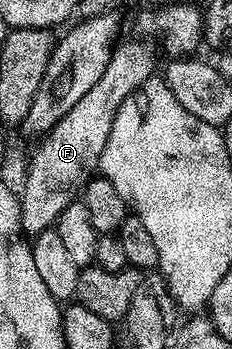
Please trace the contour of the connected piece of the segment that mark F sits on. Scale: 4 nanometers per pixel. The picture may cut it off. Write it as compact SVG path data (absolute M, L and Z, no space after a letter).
M121 41L109 58L108 66L91 91L72 108L71 112L54 125L45 135L35 152L20 192L21 226L25 235L33 236L51 229L58 216L70 201L73 201L74 189L97 169L99 156L107 146L115 114L120 104L155 75L156 60L149 43Z

